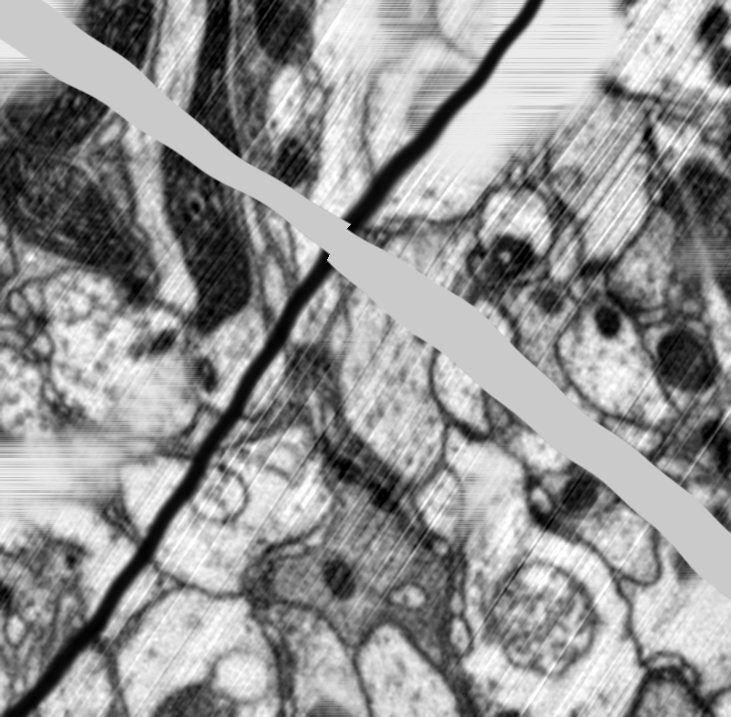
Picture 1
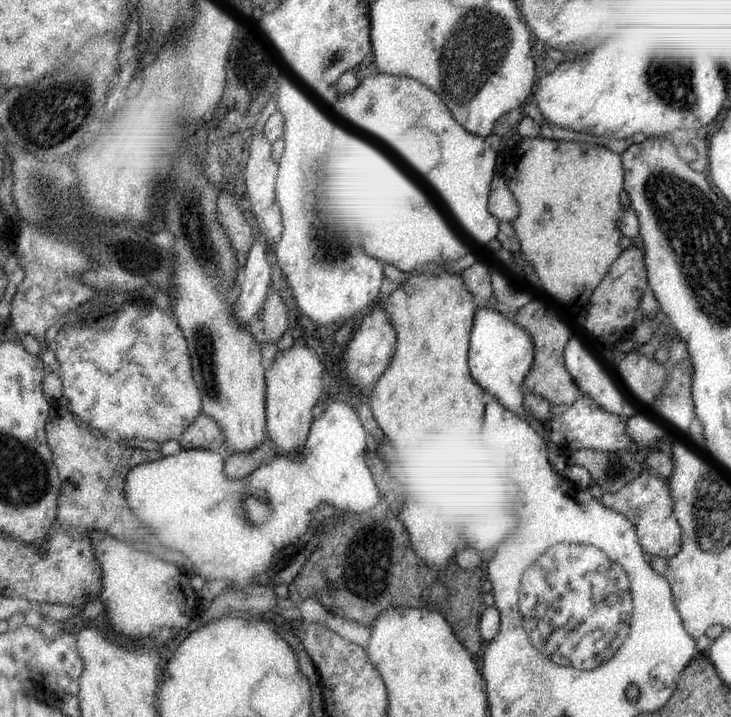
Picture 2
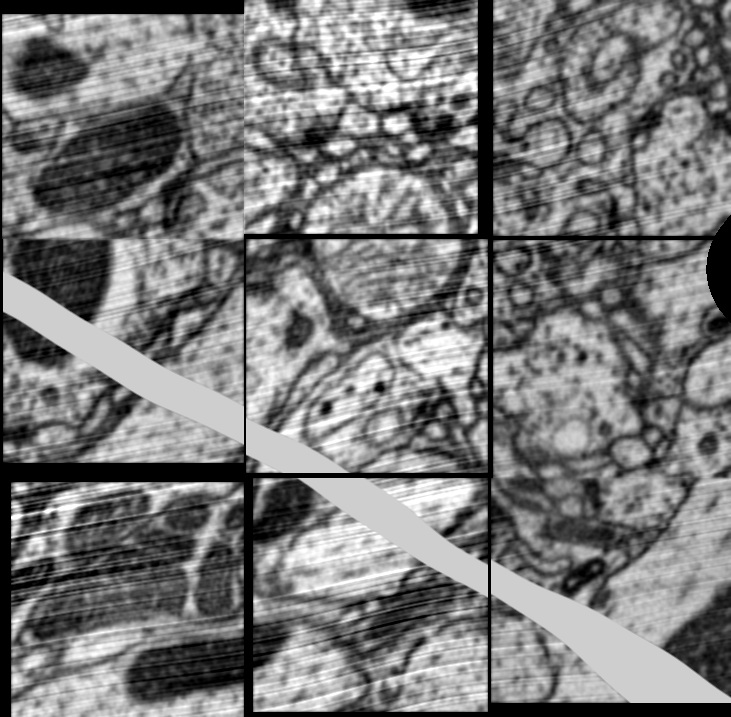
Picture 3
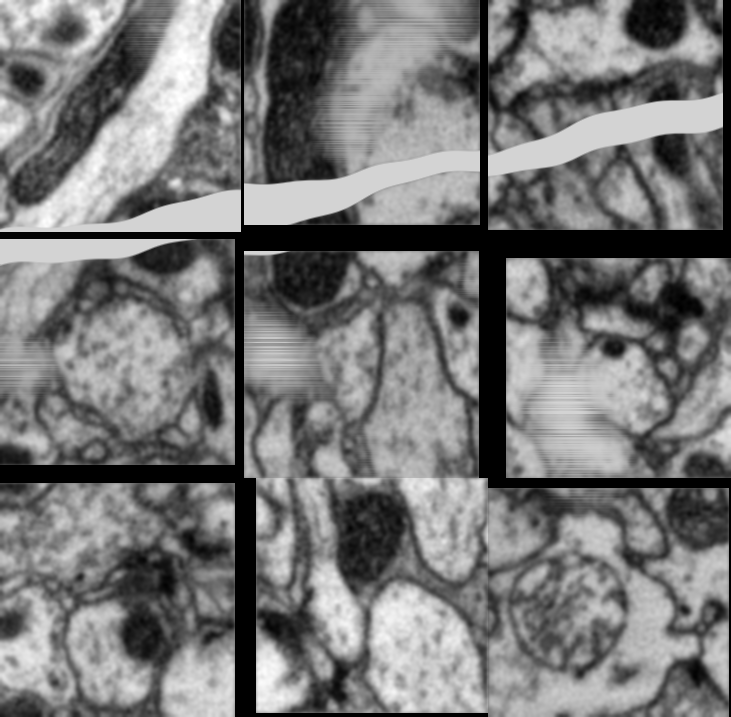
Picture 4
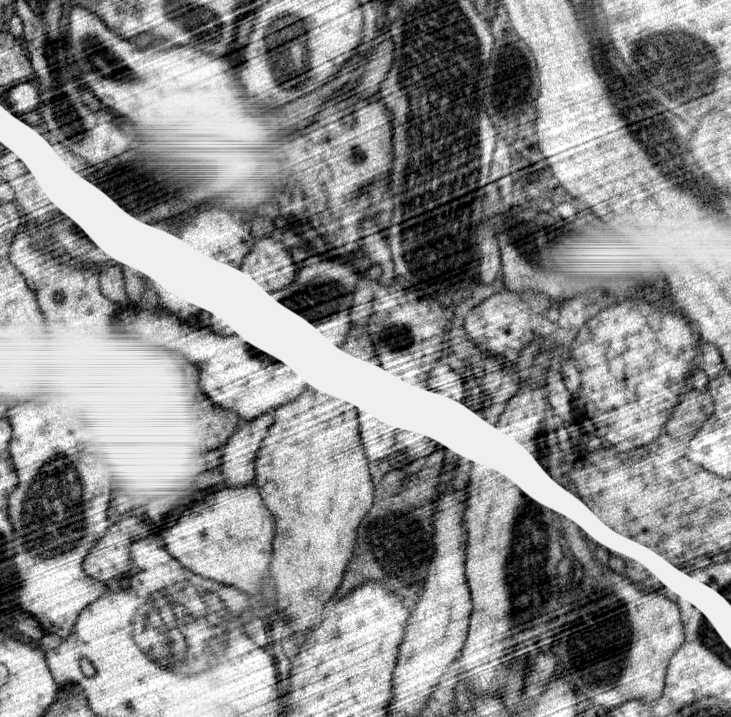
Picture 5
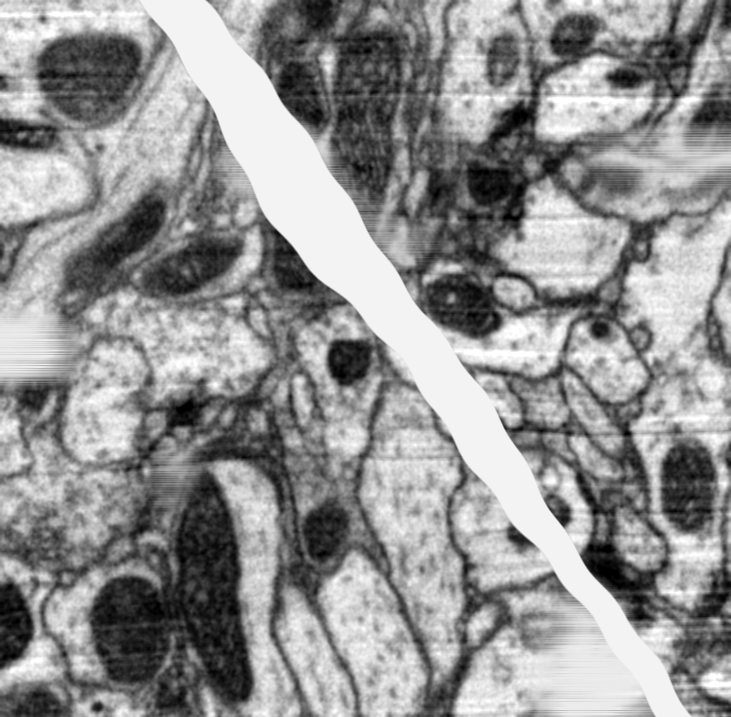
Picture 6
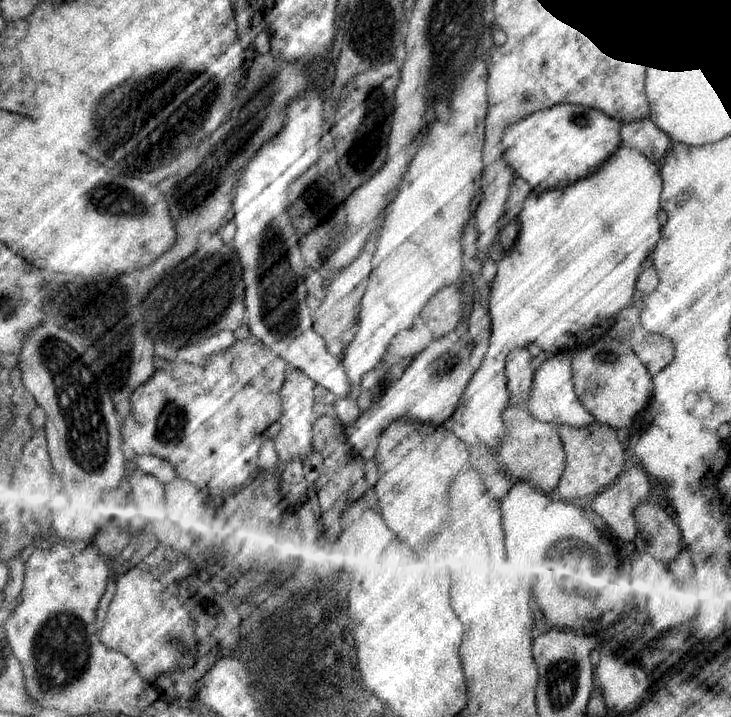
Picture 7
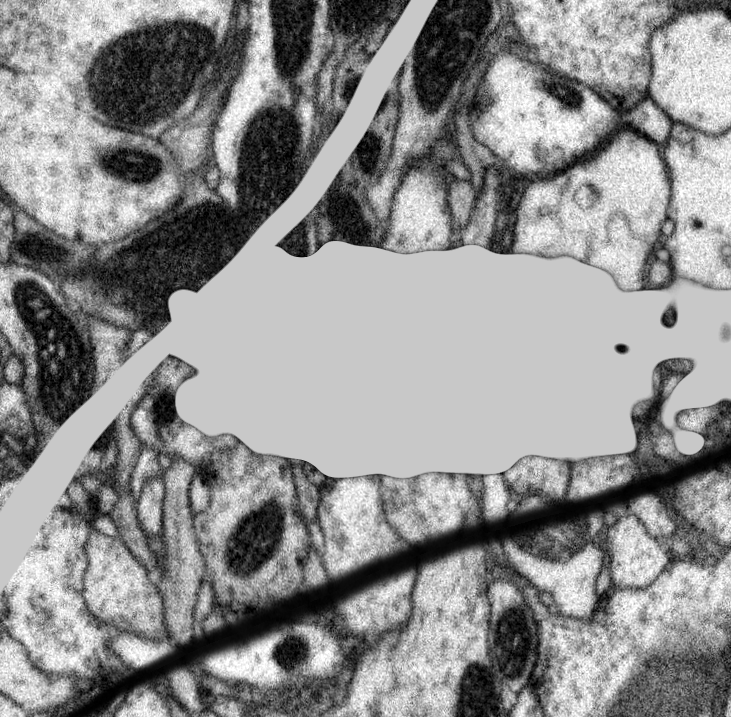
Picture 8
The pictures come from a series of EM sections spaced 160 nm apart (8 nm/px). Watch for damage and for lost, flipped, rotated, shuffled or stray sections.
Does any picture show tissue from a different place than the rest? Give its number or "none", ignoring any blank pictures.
3

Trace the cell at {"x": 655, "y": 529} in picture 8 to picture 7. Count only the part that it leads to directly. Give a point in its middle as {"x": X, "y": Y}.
{"x": 656, "y": 533}

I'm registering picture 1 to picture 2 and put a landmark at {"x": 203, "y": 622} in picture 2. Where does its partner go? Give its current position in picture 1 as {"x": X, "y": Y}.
{"x": 172, "y": 598}

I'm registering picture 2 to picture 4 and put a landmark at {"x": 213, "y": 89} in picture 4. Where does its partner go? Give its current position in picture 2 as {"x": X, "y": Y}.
{"x": 229, "y": 130}

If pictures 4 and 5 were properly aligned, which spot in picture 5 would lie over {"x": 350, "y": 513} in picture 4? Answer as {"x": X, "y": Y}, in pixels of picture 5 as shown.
{"x": 409, "y": 535}

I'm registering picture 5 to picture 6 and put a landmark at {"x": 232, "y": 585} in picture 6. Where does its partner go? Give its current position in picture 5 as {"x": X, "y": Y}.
{"x": 504, "y": 595}

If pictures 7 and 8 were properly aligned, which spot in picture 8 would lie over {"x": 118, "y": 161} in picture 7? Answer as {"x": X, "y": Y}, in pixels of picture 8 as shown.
{"x": 97, "y": 110}

